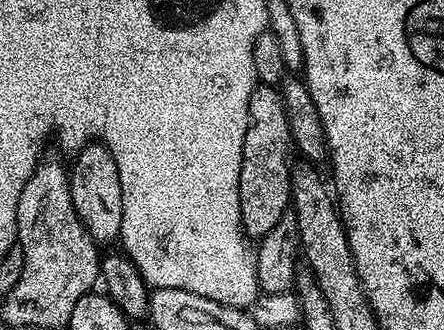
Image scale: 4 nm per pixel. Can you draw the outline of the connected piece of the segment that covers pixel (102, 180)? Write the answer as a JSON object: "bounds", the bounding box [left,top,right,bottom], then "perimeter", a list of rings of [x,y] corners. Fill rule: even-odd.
{"bounds":[68,142,122,244],"perimeter":[[[103,142],[88,143],[75,151],[73,158],[76,159],[70,165],[68,183],[74,212],[78,212],[78,220],[82,220],[86,232],[90,232],[97,244],[115,243],[122,228],[122,180],[118,176],[118,164],[114,164],[114,156],[110,156]]]}

